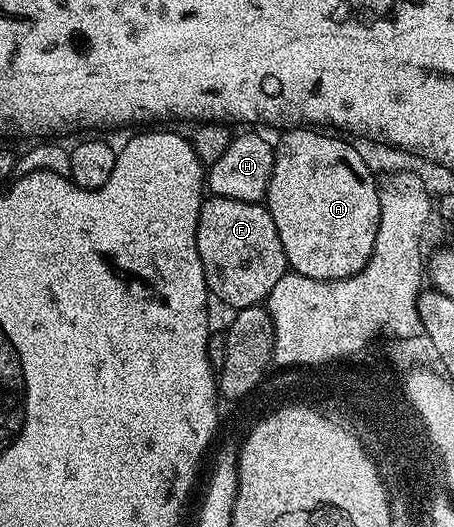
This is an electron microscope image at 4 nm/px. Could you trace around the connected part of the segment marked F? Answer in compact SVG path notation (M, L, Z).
M210 195L201 205L199 222L197 223L197 249L203 262L205 284L214 297L217 296L233 310L249 308L253 304L268 301L271 290L283 278L289 263L283 250L283 242L279 242L279 230L275 228L275 218L271 218L268 207L264 203L252 204L239 202L235 198L223 198Z

